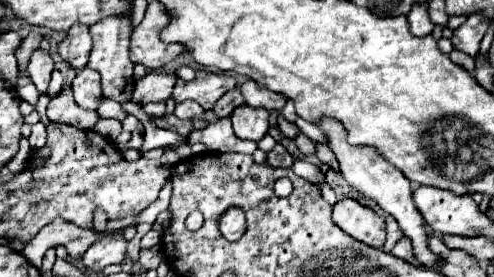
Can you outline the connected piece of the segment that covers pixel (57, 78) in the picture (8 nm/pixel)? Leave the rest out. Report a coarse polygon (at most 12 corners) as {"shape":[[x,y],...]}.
{"shape":[[53,70],[49,96],[59,96],[63,90],[63,74]]}

